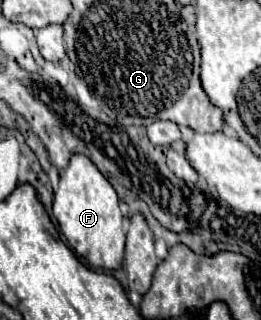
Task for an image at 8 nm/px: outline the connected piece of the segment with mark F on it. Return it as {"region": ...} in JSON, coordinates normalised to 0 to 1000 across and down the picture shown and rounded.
{"region":[[[280,481],[264,519],[234,544],[226,588],[203,625],[203,675],[226,694],[264,769],[364,838],[441,844],[464,831],[479,781],[471,669],[456,656],[456,619],[425,569],[379,538],[379,525],[318,481]]]}

